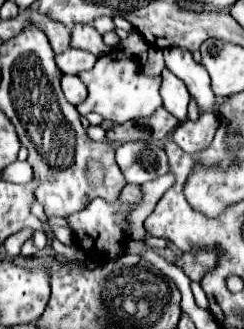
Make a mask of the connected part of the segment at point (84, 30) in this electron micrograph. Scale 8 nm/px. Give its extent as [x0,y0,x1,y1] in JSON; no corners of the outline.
[70,23,110,57]

